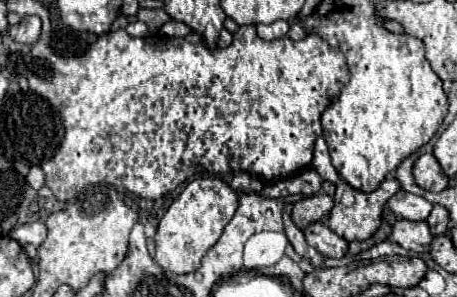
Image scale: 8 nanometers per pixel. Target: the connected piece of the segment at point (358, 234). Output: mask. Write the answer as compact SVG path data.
M389 174L375 192L359 192L355 190L355 204L345 208L341 204L341 194L347 184L341 180L335 192L335 206L327 216L327 226L345 240L367 240L381 224L381 214L387 200L399 190L399 182L393 174Z

